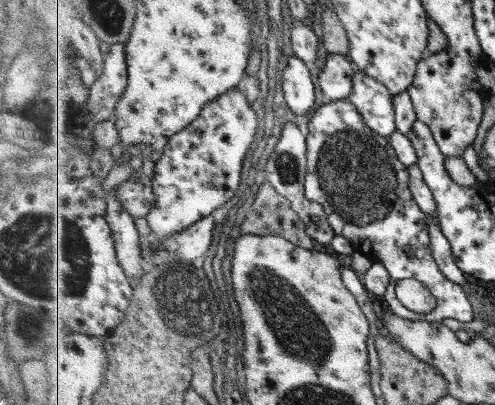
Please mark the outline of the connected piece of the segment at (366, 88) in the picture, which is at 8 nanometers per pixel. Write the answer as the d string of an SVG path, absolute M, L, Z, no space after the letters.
M357 69L353 75L353 90L348 98L361 111L367 126L390 138L397 132L394 94L376 78Z

